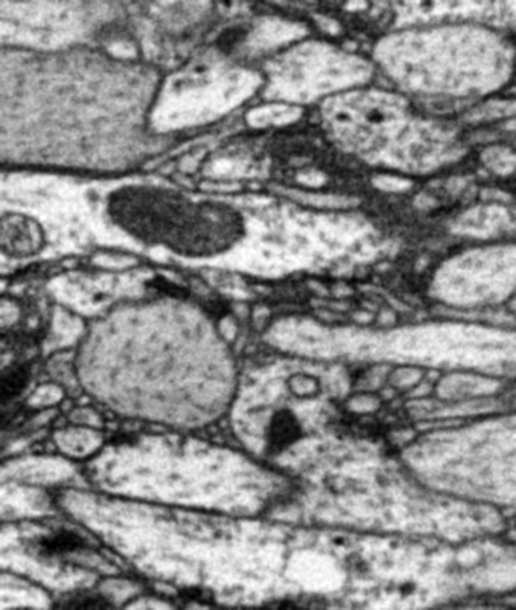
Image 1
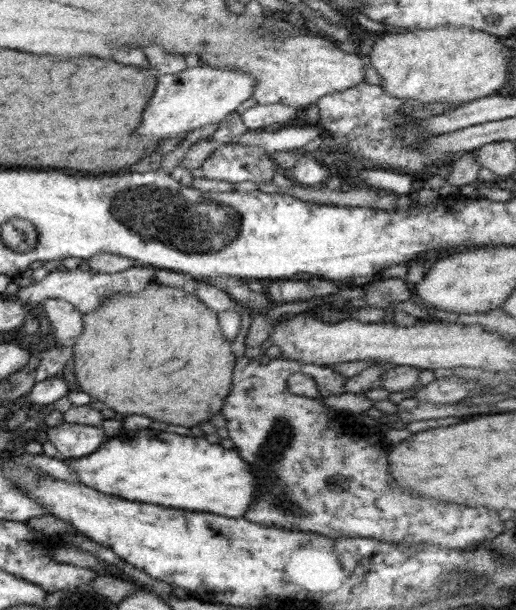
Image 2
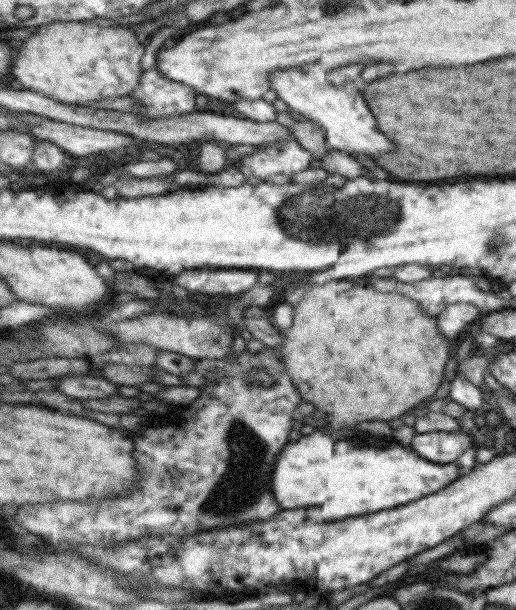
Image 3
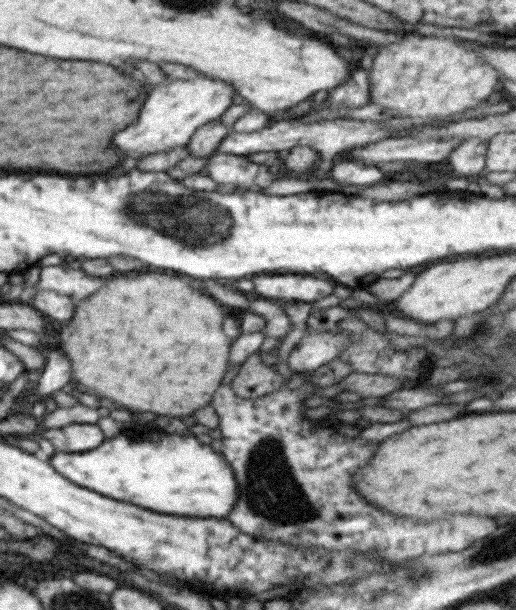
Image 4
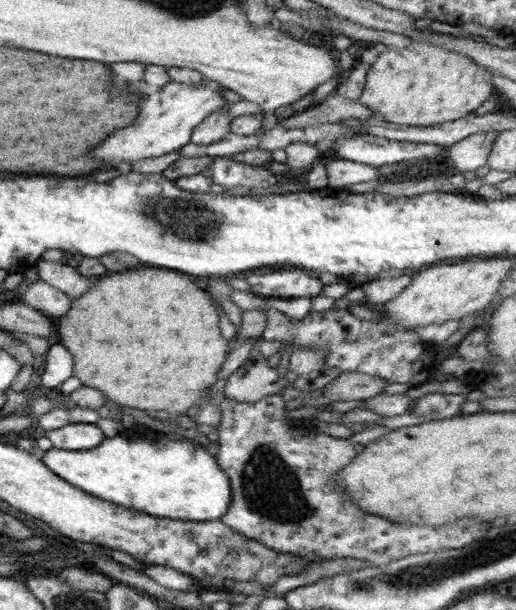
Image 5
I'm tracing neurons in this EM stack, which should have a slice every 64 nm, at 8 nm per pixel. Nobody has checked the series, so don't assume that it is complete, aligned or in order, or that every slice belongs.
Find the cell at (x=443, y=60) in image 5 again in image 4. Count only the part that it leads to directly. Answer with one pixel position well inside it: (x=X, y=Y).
(x=422, y=77)

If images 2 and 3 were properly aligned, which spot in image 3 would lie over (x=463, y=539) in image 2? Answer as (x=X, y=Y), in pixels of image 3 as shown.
(x=52, y=531)

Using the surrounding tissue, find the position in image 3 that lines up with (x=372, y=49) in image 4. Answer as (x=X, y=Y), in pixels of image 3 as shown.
(x=143, y=41)

